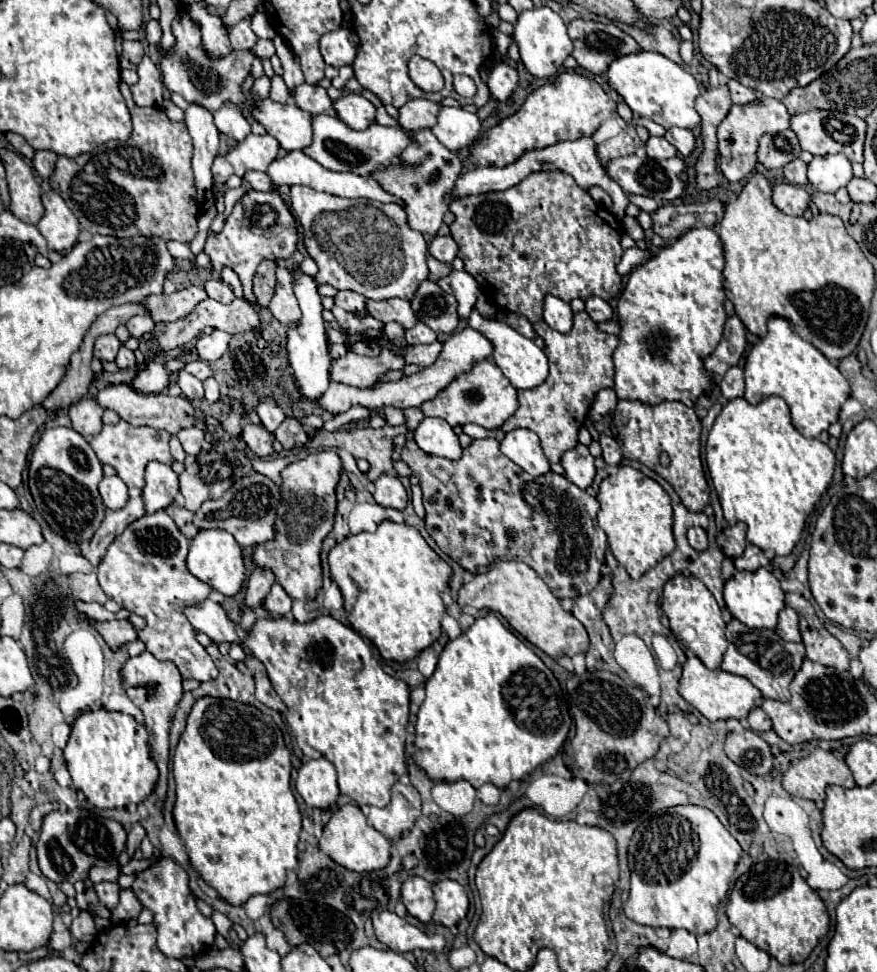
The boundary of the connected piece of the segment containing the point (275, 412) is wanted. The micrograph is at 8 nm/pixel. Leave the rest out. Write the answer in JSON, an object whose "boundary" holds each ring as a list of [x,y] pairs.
{"boundary":[[[261,401],[255,411],[257,411],[257,415],[261,417],[261,423],[265,425],[265,429],[271,431],[271,433],[273,433],[273,431],[283,423],[283,419],[285,419],[285,413],[283,413],[273,401]]]}

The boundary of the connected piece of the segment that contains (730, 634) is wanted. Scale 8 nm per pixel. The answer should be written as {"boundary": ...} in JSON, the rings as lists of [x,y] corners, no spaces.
{"boundary":[[[731,619],[725,629],[727,635],[727,651],[721,661],[721,669],[727,673],[735,673],[747,677],[763,697],[789,701],[789,683],[795,673],[801,669],[805,661],[805,645],[803,643],[787,643],[771,629],[751,629],[737,619]]]}

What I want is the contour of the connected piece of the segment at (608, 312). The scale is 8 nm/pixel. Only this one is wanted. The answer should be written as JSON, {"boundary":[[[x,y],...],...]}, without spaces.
{"boundary":[[[589,297],[585,301],[585,311],[589,313],[589,317],[595,321],[595,323],[601,323],[601,321],[609,321],[613,317],[613,309],[607,301],[599,299],[599,297]]]}

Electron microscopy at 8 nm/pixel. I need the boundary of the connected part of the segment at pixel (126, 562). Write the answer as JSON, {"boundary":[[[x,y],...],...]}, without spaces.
{"boundary":[[[159,511],[145,515],[129,525],[113,545],[109,545],[97,567],[97,575],[101,589],[113,601],[147,621],[147,629],[139,633],[147,651],[161,661],[173,661],[185,679],[209,681],[217,677],[217,667],[205,653],[205,647],[197,643],[195,631],[183,613],[183,605],[195,605],[207,599],[213,589],[187,571],[187,549],[189,541],[181,535],[167,513]]]}

